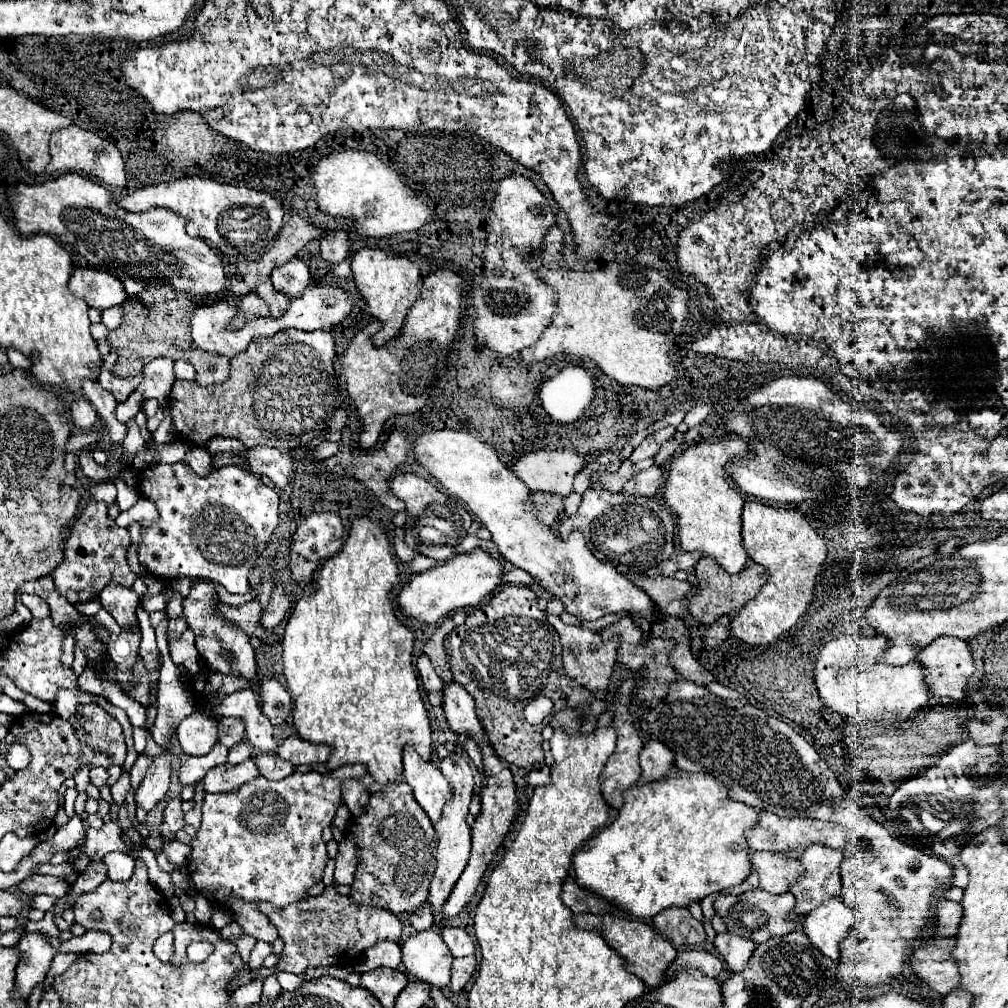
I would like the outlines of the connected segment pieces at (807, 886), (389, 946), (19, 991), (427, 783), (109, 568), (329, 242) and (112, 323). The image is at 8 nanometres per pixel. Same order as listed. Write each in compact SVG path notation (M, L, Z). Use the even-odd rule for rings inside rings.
M813 844L799 860L805 869L791 893L797 897L795 913L807 915L819 907L827 897L837 897L841 891L841 863L845 855L839 849Z
M381 941L381 945L373 945L371 949L367 949L367 953L363 953L363 959L359 963L359 971L371 971L377 967L389 967L389 969L397 969L401 963L401 947L399 943L393 941Z
M33 931L23 935L17 947L21 949L23 959L19 961L19 967L17 967L13 997L27 999L33 987L45 979L51 967L51 961L55 957L55 949L49 945L43 931Z
M405 745L403 749L403 773L405 781L411 785L415 801L435 823L441 817L441 807L451 795L451 785L433 761L423 761L419 753Z
M91 501L71 525L71 533L65 539L65 557L53 571L57 593L63 595L71 605L79 605L99 597L103 587L111 581L123 587L131 587L137 581L137 575L127 563L129 547L129 531L117 527L115 521L109 519L107 505L101 501Z
M335 229L327 231L327 235L321 239L321 257L329 263L339 263L347 257L351 251L351 239L347 229Z
M119 305L119 307L113 307L113 309L107 309L107 311L103 311L103 315L101 315L101 321L105 323L105 327L109 329L109 331L113 331L113 329L117 329L119 325L121 325L121 321L123 321L123 315L125 313L125 309L123 309L123 305Z

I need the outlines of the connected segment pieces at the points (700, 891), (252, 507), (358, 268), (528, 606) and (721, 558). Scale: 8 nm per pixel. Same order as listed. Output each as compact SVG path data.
M677 767L671 769L671 773L667 777L663 777L661 781L653 781L653 783L645 783L645 785L631 785L623 791L623 807L619 809L615 821L611 825L607 825L605 829L601 829L597 835L593 835L591 839L587 839L583 843L583 847L577 851L577 855L573 857L573 867L575 867L575 875L577 875L577 883L597 895L601 895L603 899L607 899L609 903L625 909L627 913L635 915L635 917L645 917L651 919L657 913L661 913L667 907L687 907L691 901L701 901L703 897L711 895L711 893L719 893L723 889L735 887L739 883L743 883L743 879L751 873L751 863L749 863L749 845L745 839L745 831L753 829L759 821L759 815L753 807L747 807L745 803L733 801L729 795L729 787L723 781L717 781L713 775L707 773L687 773L681 771Z
M151 465L143 469L139 489L143 497L155 501L159 509L159 523L141 525L143 527L143 545L139 561L155 577L203 577L221 583L229 593L247 593L249 575L253 573L257 559L265 551L275 527L279 525L279 495L263 485L253 473L227 465L215 469L211 477L199 477L187 465Z
M363 247L357 253L353 253L351 269L353 269L355 285L369 305L369 313L383 321L383 329L375 335L375 345L385 345L401 331L407 311L419 299L421 271L407 257L387 255L381 249L369 249L369 247Z
M503 587L495 597L475 609L463 625L449 633L447 653L453 679L475 699L477 717L495 753L509 765L527 771L543 767L541 729L549 722L547 719L539 725L527 723L523 717L525 705L539 695L549 697L557 709L591 699L587 689L581 689L581 685L565 675L559 657L559 635L545 619L545 613L537 605L537 595L529 587Z
M741 439L705 441L689 446L671 461L665 485L665 501L679 517L679 539L685 551L703 551L727 573L739 573L747 565L741 537L741 513L745 499L729 475L729 465L747 453Z

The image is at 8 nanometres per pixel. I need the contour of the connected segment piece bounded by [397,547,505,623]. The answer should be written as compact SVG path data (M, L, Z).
M483 547L471 553L455 555L453 561L437 565L435 569L411 575L411 581L401 589L397 603L405 615L411 615L423 623L435 623L455 609L479 607L495 589L503 585L503 559L489 555Z

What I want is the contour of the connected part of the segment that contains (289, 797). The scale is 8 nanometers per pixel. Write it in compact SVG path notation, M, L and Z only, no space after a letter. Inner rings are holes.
M309 771L309 773L293 773L291 777L285 777L283 781L267 781L265 777L259 777L243 787L239 787L237 791L231 791L231 793L205 793L205 801L203 801L203 821L201 821L201 829L197 831L197 837L191 841L191 859L189 859L189 875L191 875L191 881L195 885L197 891L209 891L213 893L217 899L207 899L215 905L227 905L229 903L229 897L235 895L239 899L243 899L245 903L249 903L251 907L257 907L259 903L271 903L275 907L285 907L285 905L291 905L291 903L299 903L299 901L305 901L309 897L309 889L321 881L323 877L323 869L325 869L325 863L327 863L327 851L325 851L325 841L321 839L321 831L323 827L329 827L331 821L333 821L333 815L335 815L335 809L341 805L341 781L339 779L333 779L325 773L317 773L317 771Z

